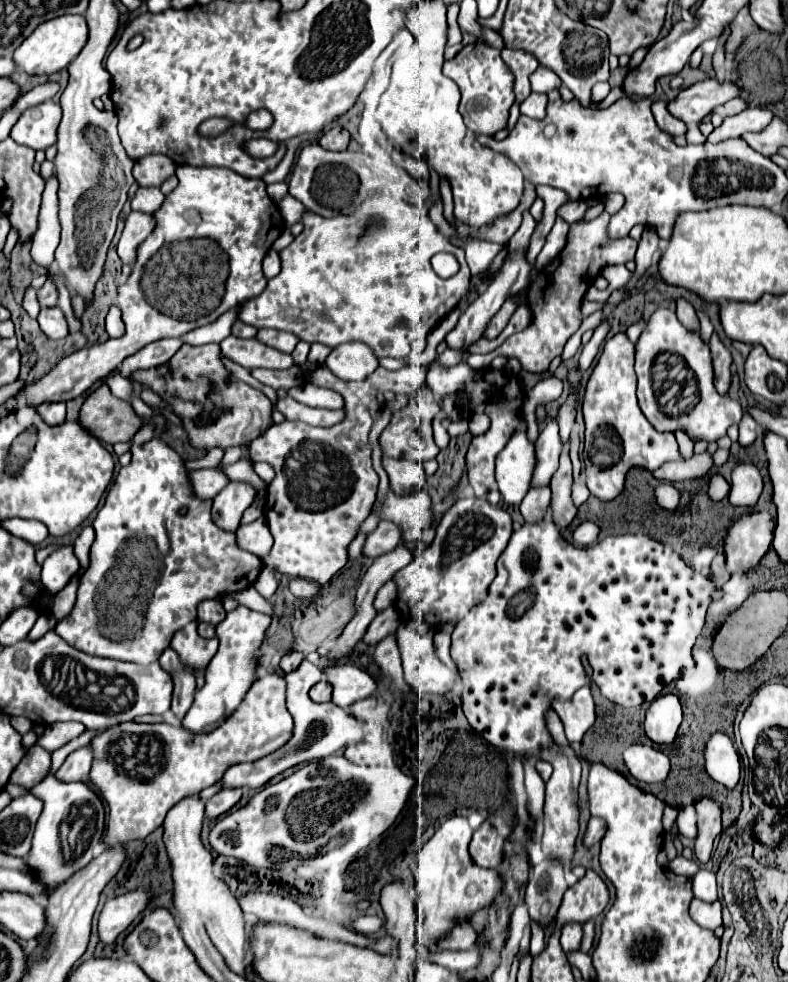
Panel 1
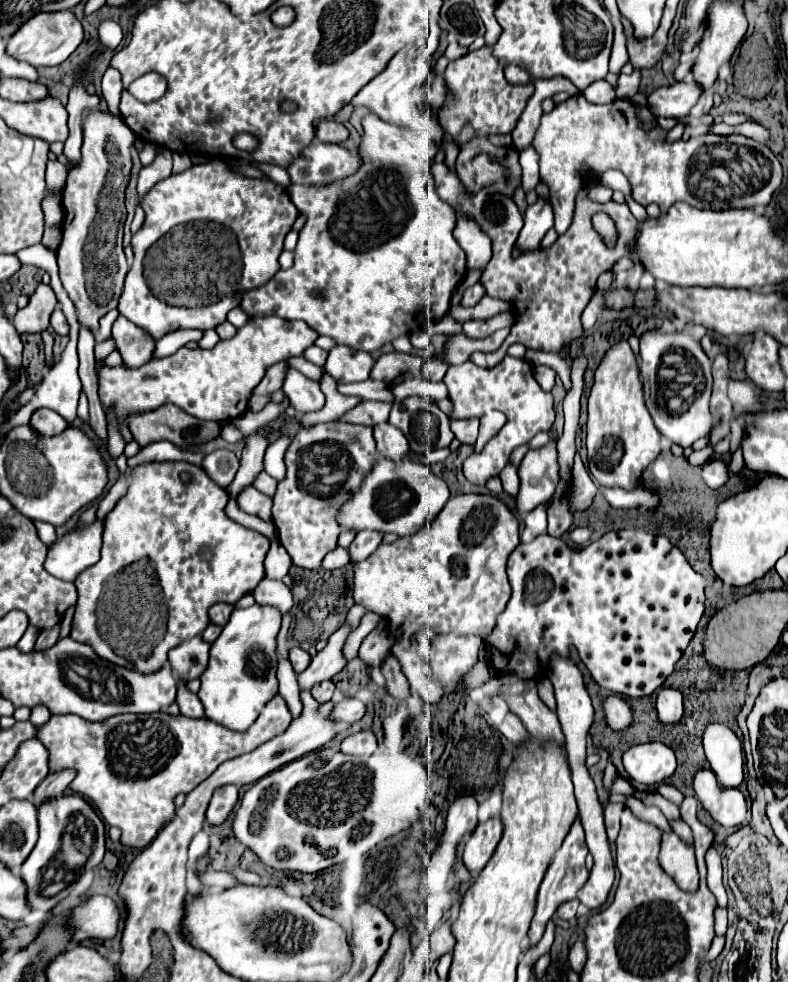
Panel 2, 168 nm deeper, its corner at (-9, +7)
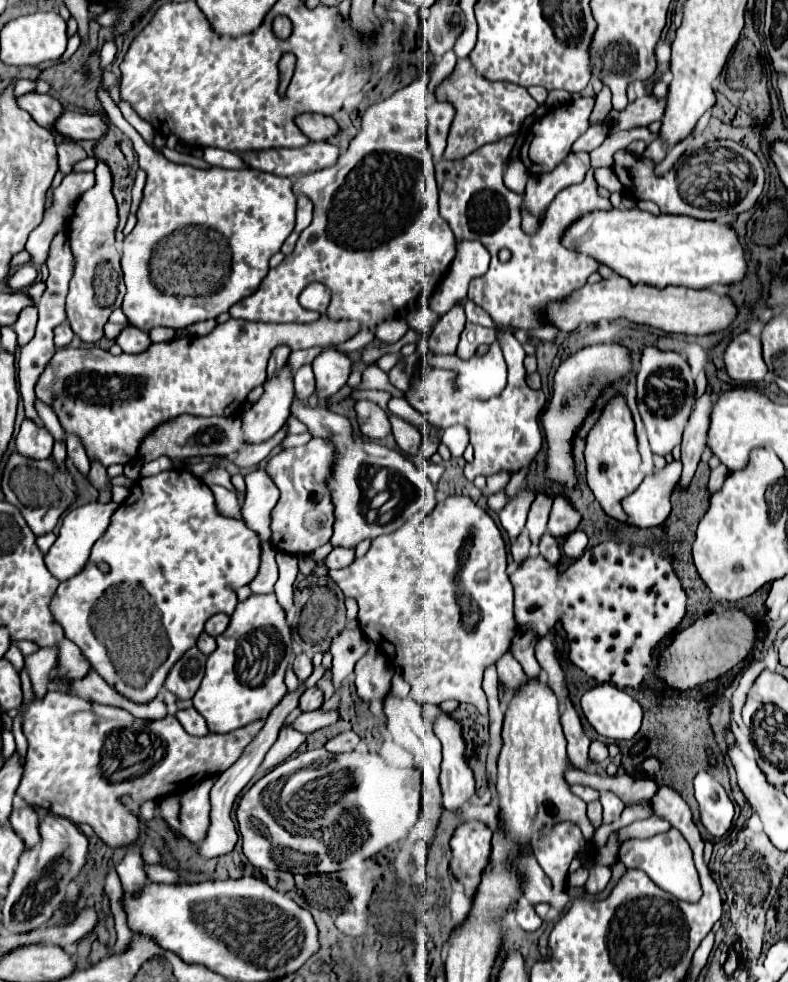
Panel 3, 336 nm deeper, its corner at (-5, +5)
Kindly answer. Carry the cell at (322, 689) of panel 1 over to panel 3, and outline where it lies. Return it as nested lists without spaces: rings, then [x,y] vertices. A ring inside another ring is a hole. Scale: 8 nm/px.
[[[308,688],[304,694],[302,694],[302,698],[300,698],[300,708],[304,710],[304,712],[308,712],[308,710],[318,710],[320,706],[324,704],[324,692],[320,690],[320,688]]]

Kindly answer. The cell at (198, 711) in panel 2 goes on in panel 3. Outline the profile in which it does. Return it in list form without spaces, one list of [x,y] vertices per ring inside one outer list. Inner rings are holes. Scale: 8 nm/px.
[[[194,708],[180,710],[180,712],[176,714],[176,718],[180,720],[180,724],[182,724],[192,736],[206,736],[206,734],[208,734],[206,720],[204,720]]]

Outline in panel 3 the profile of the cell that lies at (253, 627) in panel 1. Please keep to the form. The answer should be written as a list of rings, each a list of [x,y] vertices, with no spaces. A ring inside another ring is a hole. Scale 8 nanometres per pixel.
[[[252,594],[236,606],[226,632],[216,638],[218,648],[208,656],[204,680],[192,698],[194,708],[204,716],[210,732],[228,734],[258,718],[266,718],[284,698],[284,672],[292,646],[284,616],[274,594]]]

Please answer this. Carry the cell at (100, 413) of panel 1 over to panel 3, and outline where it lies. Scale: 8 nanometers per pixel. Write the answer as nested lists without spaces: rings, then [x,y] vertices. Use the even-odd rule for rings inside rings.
[[[190,414],[172,418],[164,424],[160,424],[156,430],[152,430],[140,444],[138,454],[142,456],[144,462],[156,460],[158,456],[168,456],[172,460],[182,460],[190,456],[232,456],[238,452],[238,448],[244,444],[242,440],[242,430],[240,430],[240,418],[196,418]]]

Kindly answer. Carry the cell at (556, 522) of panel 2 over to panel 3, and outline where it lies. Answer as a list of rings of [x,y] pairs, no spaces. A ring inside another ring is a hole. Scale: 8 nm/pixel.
[[[546,532],[546,534],[540,538],[538,548],[540,548],[540,554],[542,554],[548,562],[556,564],[556,562],[560,560],[560,546],[558,546],[558,540],[556,540],[550,532]]]

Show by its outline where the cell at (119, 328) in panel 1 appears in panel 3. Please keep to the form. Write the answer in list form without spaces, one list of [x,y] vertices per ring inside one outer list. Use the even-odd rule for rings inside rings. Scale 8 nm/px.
[[[124,326],[124,330],[118,334],[116,344],[126,352],[126,354],[140,354],[146,352],[146,348],[152,344],[148,334],[136,326]]]

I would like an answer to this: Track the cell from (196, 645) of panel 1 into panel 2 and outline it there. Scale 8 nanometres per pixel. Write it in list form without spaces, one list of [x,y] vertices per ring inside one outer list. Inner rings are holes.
[[[200,636],[182,642],[168,654],[168,664],[172,674],[176,674],[176,678],[182,682],[200,678],[208,666],[208,652],[210,644],[204,642]]]

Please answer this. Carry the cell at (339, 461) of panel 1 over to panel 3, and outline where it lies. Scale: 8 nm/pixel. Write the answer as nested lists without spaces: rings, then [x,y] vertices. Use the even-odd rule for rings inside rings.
[[[312,438],[304,446],[282,450],[266,464],[266,472],[280,488],[280,500],[272,510],[272,544],[276,550],[292,556],[304,556],[330,542],[334,516],[328,486],[334,470],[334,456],[336,446],[330,440]]]

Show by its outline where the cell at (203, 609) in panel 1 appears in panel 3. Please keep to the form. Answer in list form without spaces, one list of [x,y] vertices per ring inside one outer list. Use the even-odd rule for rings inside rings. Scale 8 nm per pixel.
[[[216,614],[206,622],[206,632],[210,636],[218,636],[228,628],[228,622],[230,622],[230,618],[226,614]]]

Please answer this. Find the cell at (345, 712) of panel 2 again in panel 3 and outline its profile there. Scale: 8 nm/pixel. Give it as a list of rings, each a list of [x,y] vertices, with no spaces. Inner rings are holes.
[[[332,708],[332,710],[314,710],[314,712],[304,712],[296,718],[296,722],[292,724],[294,728],[298,728],[302,734],[312,734],[324,726],[332,726],[334,722],[340,720],[340,708]]]

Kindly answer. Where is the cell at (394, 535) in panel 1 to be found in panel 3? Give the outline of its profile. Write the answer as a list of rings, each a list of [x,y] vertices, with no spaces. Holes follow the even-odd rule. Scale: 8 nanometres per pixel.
[[[334,548],[334,550],[326,556],[326,566],[328,566],[328,570],[350,566],[350,564],[354,562],[354,554],[356,554],[356,548]]]

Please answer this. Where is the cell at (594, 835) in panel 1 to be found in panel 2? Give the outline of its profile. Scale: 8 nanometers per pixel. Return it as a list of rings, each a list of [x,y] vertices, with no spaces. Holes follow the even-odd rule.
[[[618,802],[618,804],[608,804],[604,808],[604,818],[606,818],[606,830],[608,830],[608,840],[614,842],[618,838],[618,832],[620,832],[620,814],[624,810],[624,804]]]

